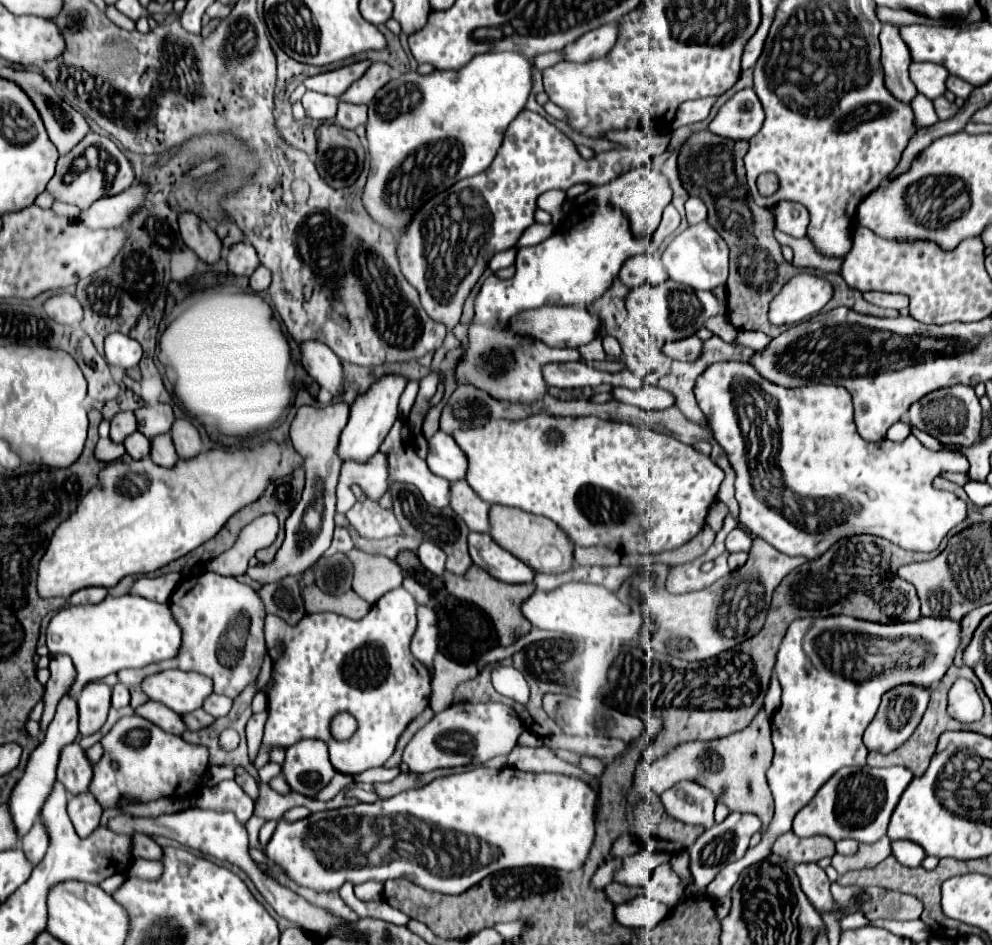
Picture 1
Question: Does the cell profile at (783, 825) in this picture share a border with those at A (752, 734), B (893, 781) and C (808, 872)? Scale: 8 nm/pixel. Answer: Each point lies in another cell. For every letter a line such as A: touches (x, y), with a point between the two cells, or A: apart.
A: touches (766, 778)
B: touches (821, 786)
C: apart

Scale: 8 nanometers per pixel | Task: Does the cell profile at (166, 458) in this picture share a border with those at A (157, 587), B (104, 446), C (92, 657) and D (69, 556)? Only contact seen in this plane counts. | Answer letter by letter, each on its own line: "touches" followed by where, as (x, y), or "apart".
A: apart
B: apart
C: apart
D: touches (161, 465)

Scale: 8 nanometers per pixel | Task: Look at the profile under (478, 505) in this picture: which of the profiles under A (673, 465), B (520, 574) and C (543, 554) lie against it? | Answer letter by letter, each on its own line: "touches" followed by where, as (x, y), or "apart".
A: touches (477, 493)
B: touches (478, 532)
C: touches (488, 519)

